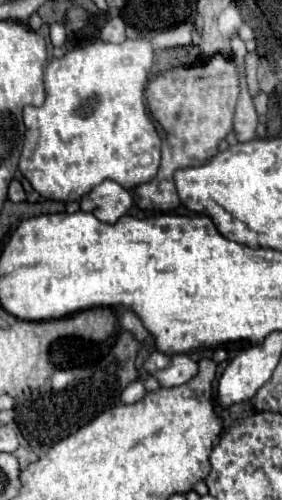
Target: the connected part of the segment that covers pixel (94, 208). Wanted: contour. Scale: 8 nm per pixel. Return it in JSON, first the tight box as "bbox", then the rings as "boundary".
{"bbox":[80,179,132,223],"boundary":[[[106,179],[80,199],[80,207],[104,223],[116,223],[132,207],[132,197],[122,185]]]}

